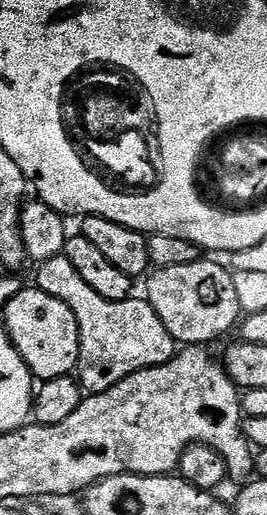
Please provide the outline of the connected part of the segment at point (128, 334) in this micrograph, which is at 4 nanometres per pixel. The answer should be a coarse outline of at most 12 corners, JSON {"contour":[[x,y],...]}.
{"contour":[[65,253],[41,260],[38,290],[78,322],[76,378],[104,393],[174,358],[145,298],[108,301]]}

